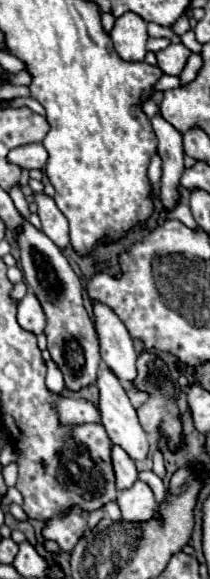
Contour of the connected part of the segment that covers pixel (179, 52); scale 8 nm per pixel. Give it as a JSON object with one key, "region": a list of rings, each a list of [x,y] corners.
{"region":[[[169,44],[165,50],[157,52],[157,66],[171,76],[179,76],[191,52],[183,44]]]}

